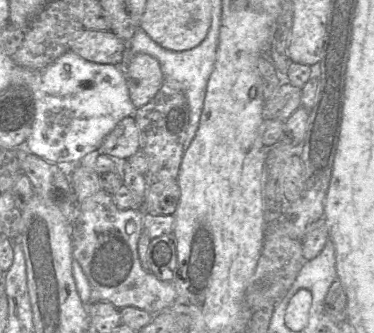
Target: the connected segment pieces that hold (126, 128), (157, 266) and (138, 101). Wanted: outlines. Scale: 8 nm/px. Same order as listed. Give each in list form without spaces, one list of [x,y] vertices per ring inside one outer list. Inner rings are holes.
[[[127,116],[104,138],[98,151],[99,154],[128,159],[139,149],[139,130],[135,118]]]
[[[173,232],[151,239],[147,265],[159,280],[173,282],[177,269],[177,243]]]
[[[138,53],[129,60],[124,74],[130,99],[137,109],[156,95],[163,82],[158,60],[144,53]]]

